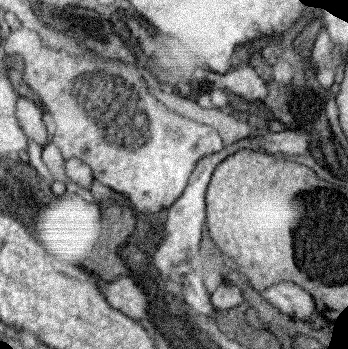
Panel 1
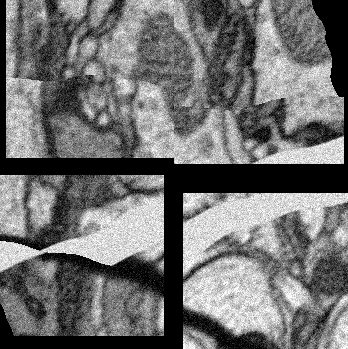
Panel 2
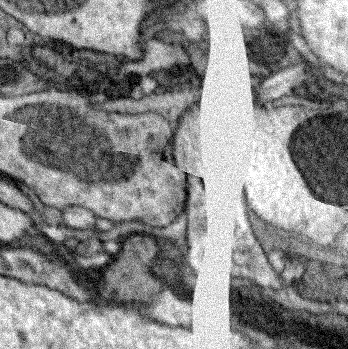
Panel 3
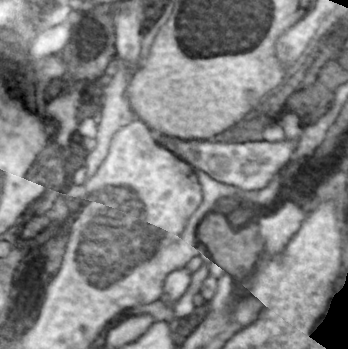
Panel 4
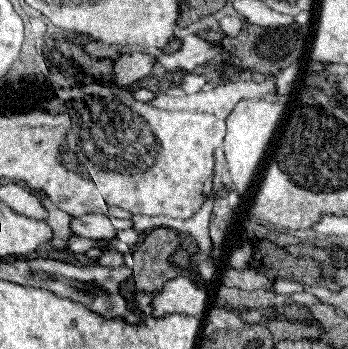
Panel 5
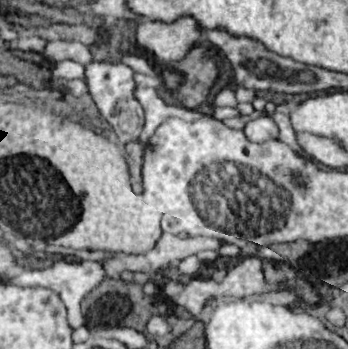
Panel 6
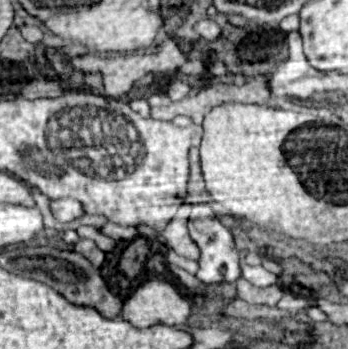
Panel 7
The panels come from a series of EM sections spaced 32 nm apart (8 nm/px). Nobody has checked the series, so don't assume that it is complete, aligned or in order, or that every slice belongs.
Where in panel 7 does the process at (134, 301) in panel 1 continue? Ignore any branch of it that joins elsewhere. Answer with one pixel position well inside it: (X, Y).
(156, 302)

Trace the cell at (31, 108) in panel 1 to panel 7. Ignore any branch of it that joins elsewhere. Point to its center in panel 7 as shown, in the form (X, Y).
(4, 188)

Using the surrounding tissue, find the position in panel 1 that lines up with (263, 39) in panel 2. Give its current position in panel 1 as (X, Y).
(150, 7)

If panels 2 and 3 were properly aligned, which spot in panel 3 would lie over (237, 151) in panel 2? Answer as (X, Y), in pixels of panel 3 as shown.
(141, 105)

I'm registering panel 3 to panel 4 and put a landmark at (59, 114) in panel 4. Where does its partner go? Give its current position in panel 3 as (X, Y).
(147, 54)

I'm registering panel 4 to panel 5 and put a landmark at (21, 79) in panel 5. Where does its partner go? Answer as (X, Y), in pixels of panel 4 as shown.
(14, 284)

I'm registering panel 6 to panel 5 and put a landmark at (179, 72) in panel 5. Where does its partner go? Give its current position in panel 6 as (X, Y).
(201, 276)

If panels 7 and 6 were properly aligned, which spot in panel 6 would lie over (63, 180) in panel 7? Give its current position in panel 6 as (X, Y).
(269, 160)

